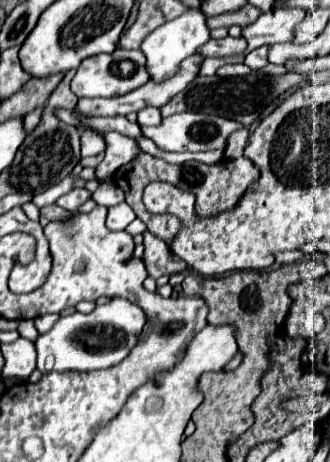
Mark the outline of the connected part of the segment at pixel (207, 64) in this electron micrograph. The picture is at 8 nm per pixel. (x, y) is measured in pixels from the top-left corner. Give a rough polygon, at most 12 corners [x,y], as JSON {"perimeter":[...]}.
{"perimeter":[[203,58],[197,76],[213,76],[219,66],[243,62],[235,58]]}

